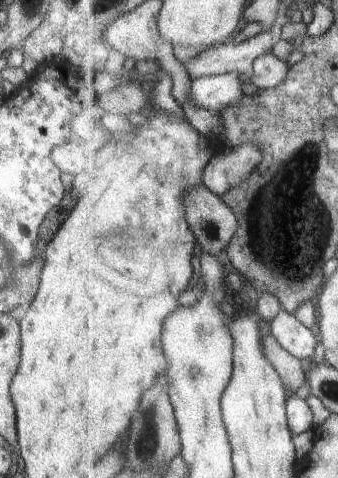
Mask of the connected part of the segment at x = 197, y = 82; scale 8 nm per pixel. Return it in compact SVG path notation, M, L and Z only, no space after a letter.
M232 72L194 79L190 88L191 100L203 109L219 112L239 104L245 96L240 74Z

